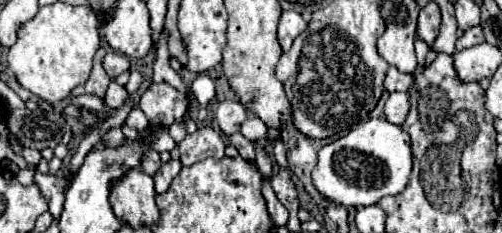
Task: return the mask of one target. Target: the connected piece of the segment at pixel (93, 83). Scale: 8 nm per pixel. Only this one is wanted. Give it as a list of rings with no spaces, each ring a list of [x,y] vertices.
[[[100,49],[94,57],[94,69],[84,85],[84,93],[92,93],[92,95],[98,95],[98,97],[104,97],[106,89],[108,89],[108,83],[110,83],[110,77],[106,75],[106,71],[102,69],[102,57],[106,55],[104,49]]]

